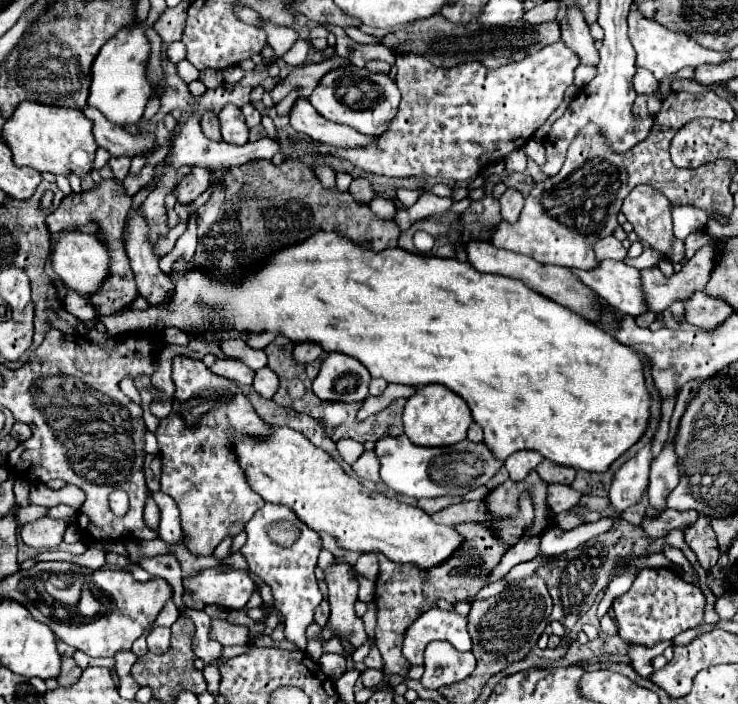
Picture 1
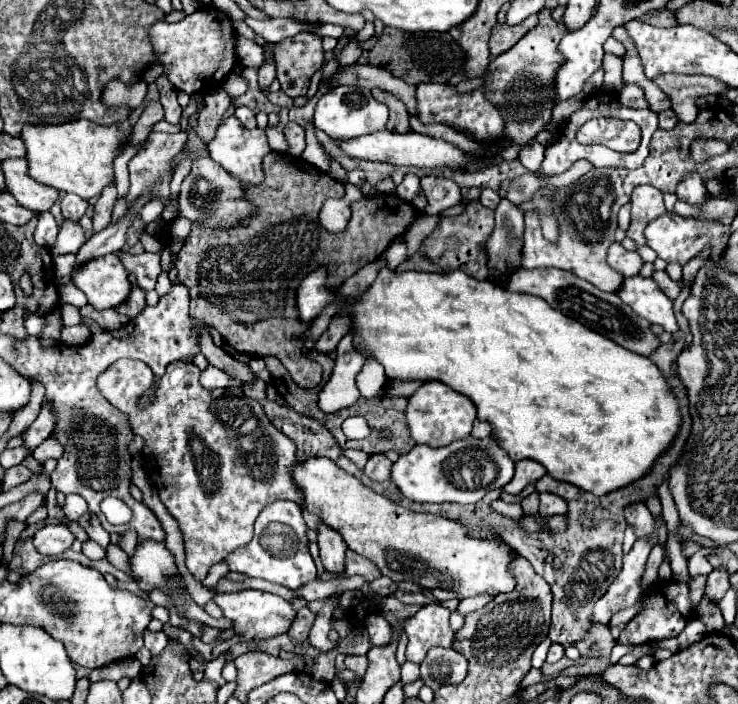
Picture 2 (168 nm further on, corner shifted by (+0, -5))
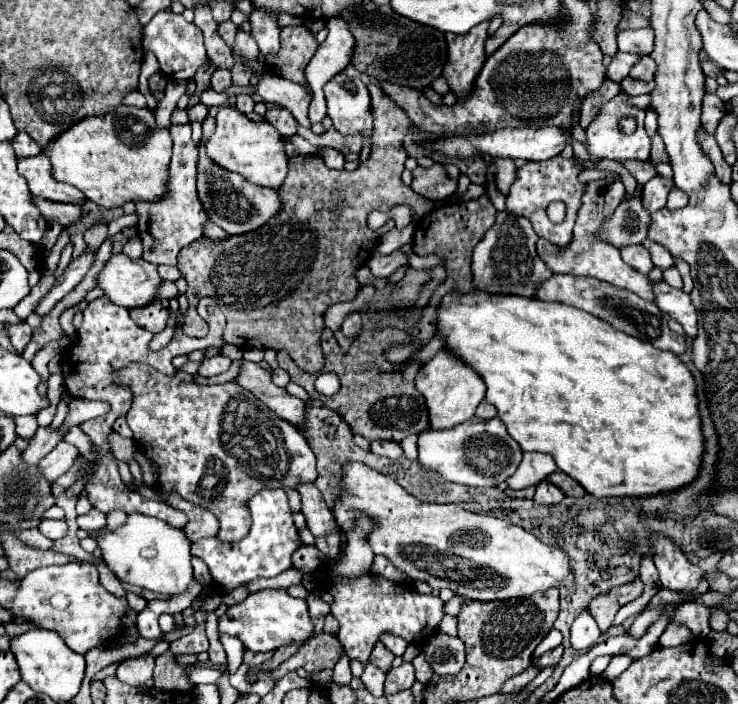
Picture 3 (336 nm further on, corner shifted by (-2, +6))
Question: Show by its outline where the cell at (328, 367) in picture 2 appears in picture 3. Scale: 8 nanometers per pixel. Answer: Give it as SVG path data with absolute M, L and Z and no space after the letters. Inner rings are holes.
M325 329L321 335L321 347L325 351L325 371L333 371L341 379L341 389L333 397L325 397L317 393L317 389L313 387L317 375L297 369L297 365L291 361L291 357L285 351L277 353L277 363L281 369L289 373L293 383L301 385L309 393L309 397L319 399L323 407L337 411L347 421L353 435L361 435L367 441L387 439L387 441L399 443L411 433L423 433L429 427L429 419L427 419L425 401L413 383L415 381L415 361L405 361L403 365L389 363L383 357L383 351L387 349L387 345L389 345L387 329L383 331L366 330L359 339L351 343L347 353L341 353L333 333Z

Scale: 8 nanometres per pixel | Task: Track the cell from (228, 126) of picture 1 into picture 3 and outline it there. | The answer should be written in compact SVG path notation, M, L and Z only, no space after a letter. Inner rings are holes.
M221 107L217 113L217 129L207 139L207 155L227 171L243 175L247 181L277 189L287 175L287 153L283 147L283 137L271 123L255 123L247 115L239 113L235 107Z

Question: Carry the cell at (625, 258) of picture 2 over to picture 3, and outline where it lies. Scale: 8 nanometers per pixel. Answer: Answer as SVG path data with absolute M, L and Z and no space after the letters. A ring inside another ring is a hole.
M623 245L621 251L621 257L627 265L631 265L633 269L637 269L639 273L649 273L651 267L653 267L653 261L651 261L651 253L643 247L643 245Z

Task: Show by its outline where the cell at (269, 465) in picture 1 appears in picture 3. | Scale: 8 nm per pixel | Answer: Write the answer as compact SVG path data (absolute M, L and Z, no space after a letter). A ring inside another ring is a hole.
M363 463L343 465L341 495L335 501L333 515L337 517L337 523L343 533L349 533L355 527L357 515L371 517L375 525L375 529L369 533L369 545L373 553L387 557L401 573L405 573L411 579L425 581L433 589L447 587L475 601L495 601L495 599L533 595L535 591L547 591L549 587L559 587L559 585L573 587L569 557L559 547L543 545L533 533L527 533L519 525L513 525L509 521L491 515L465 511L457 503L423 503L413 495L409 495L397 481Z

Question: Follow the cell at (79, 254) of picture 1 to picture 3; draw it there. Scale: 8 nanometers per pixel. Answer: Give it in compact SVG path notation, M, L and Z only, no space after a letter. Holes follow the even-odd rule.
M113 253L97 275L97 287L111 303L121 307L141 307L157 299L161 277L155 265L143 259L131 259L125 253Z

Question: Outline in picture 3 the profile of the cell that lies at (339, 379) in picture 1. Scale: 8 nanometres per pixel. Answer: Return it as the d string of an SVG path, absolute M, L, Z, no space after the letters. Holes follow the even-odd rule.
M351 313L351 315L345 319L345 323L343 323L343 327L341 327L341 333L343 333L345 337L355 337L355 335L361 331L361 327L363 327L363 317L361 317L361 313Z

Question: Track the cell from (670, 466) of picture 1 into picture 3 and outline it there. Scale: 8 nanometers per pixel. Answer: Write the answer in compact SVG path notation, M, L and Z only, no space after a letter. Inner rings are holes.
M583 611L571 625L571 645L573 649L589 649L597 643L601 635L597 621L589 611Z

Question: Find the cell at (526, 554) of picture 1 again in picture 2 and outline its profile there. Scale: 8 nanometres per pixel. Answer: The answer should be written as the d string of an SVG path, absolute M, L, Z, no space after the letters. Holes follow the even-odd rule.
M549 492L539 494L539 514L545 518L555 514L567 514L567 502Z

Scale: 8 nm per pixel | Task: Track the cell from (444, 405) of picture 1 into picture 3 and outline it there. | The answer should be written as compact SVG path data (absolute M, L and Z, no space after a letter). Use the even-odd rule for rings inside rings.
M439 351L429 363L425 363L417 377L415 377L415 387L427 401L427 411L429 411L429 429L451 429L459 423L469 421L475 415L477 405L485 397L485 383L483 379L469 369L465 363L461 363L455 355L447 351Z

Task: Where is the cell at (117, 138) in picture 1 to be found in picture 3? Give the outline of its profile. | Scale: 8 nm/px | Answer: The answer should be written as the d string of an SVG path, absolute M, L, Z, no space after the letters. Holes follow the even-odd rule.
M191 123L171 125L173 139L173 157L169 163L169 175L165 181L163 199L155 201L137 201L137 235L143 239L143 259L153 265L175 265L181 247L193 243L203 235L201 227L209 219L197 199L195 189L195 167L197 167L197 145L191 139Z

